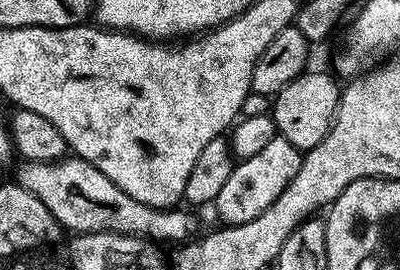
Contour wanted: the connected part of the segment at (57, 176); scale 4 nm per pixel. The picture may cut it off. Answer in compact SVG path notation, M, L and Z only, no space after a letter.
M74 154L61 160L55 160L52 164L42 164L33 160L20 163L20 165L17 183L36 195L68 233L115 232L117 235L142 237L152 242L160 242L159 240L186 242L196 235L195 216L191 212L186 212L186 210L191 210L183 206L174 208L145 206L145 202L137 202L137 198L129 198L129 194L125 194L125 190L121 190L121 186L109 182L109 178L105 178L105 174L101 174L101 170L97 170L97 166L80 160Z

